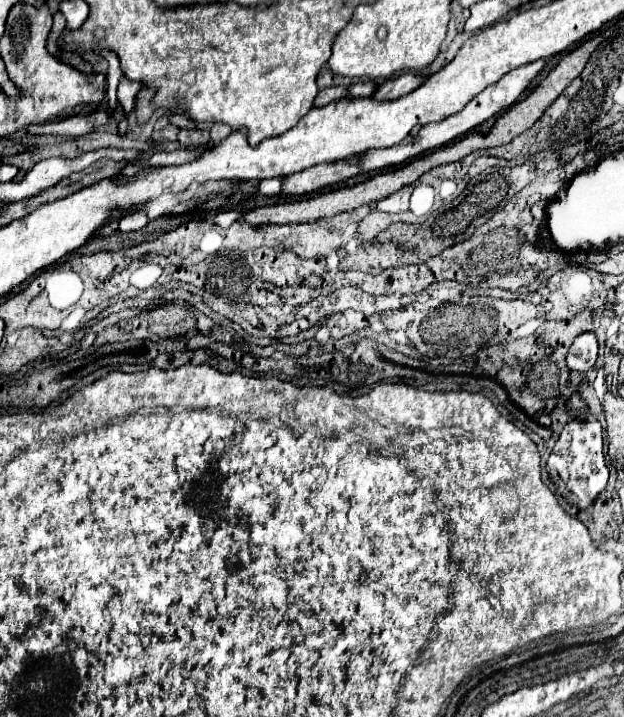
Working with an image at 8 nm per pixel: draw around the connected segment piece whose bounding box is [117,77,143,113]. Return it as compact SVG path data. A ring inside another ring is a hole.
M121 77L121 81L119 81L119 89L117 89L117 97L119 97L119 105L123 107L123 111L125 113L131 113L133 111L133 103L135 103L135 93L141 89L143 85L141 83L131 83L131 81L127 81L125 77Z

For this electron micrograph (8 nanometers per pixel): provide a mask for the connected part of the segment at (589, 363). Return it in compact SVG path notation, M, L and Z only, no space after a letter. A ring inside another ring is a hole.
M581 333L569 349L567 365L573 371L585 373L585 371L593 369L595 361L597 361L597 339L593 333Z

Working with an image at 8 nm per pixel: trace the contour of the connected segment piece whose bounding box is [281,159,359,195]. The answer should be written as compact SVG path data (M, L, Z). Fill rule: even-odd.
M351 159L347 161L335 161L335 163L321 163L311 169L293 173L289 177L283 177L283 195L305 195L319 189L325 189L329 185L341 183L353 175L357 175L359 169Z

